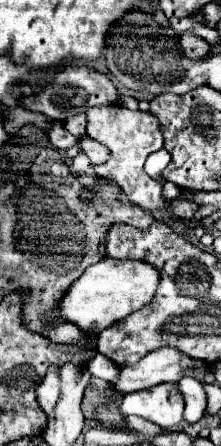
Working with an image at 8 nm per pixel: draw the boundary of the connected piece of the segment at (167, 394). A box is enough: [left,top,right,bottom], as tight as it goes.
[121,384,183,428]

